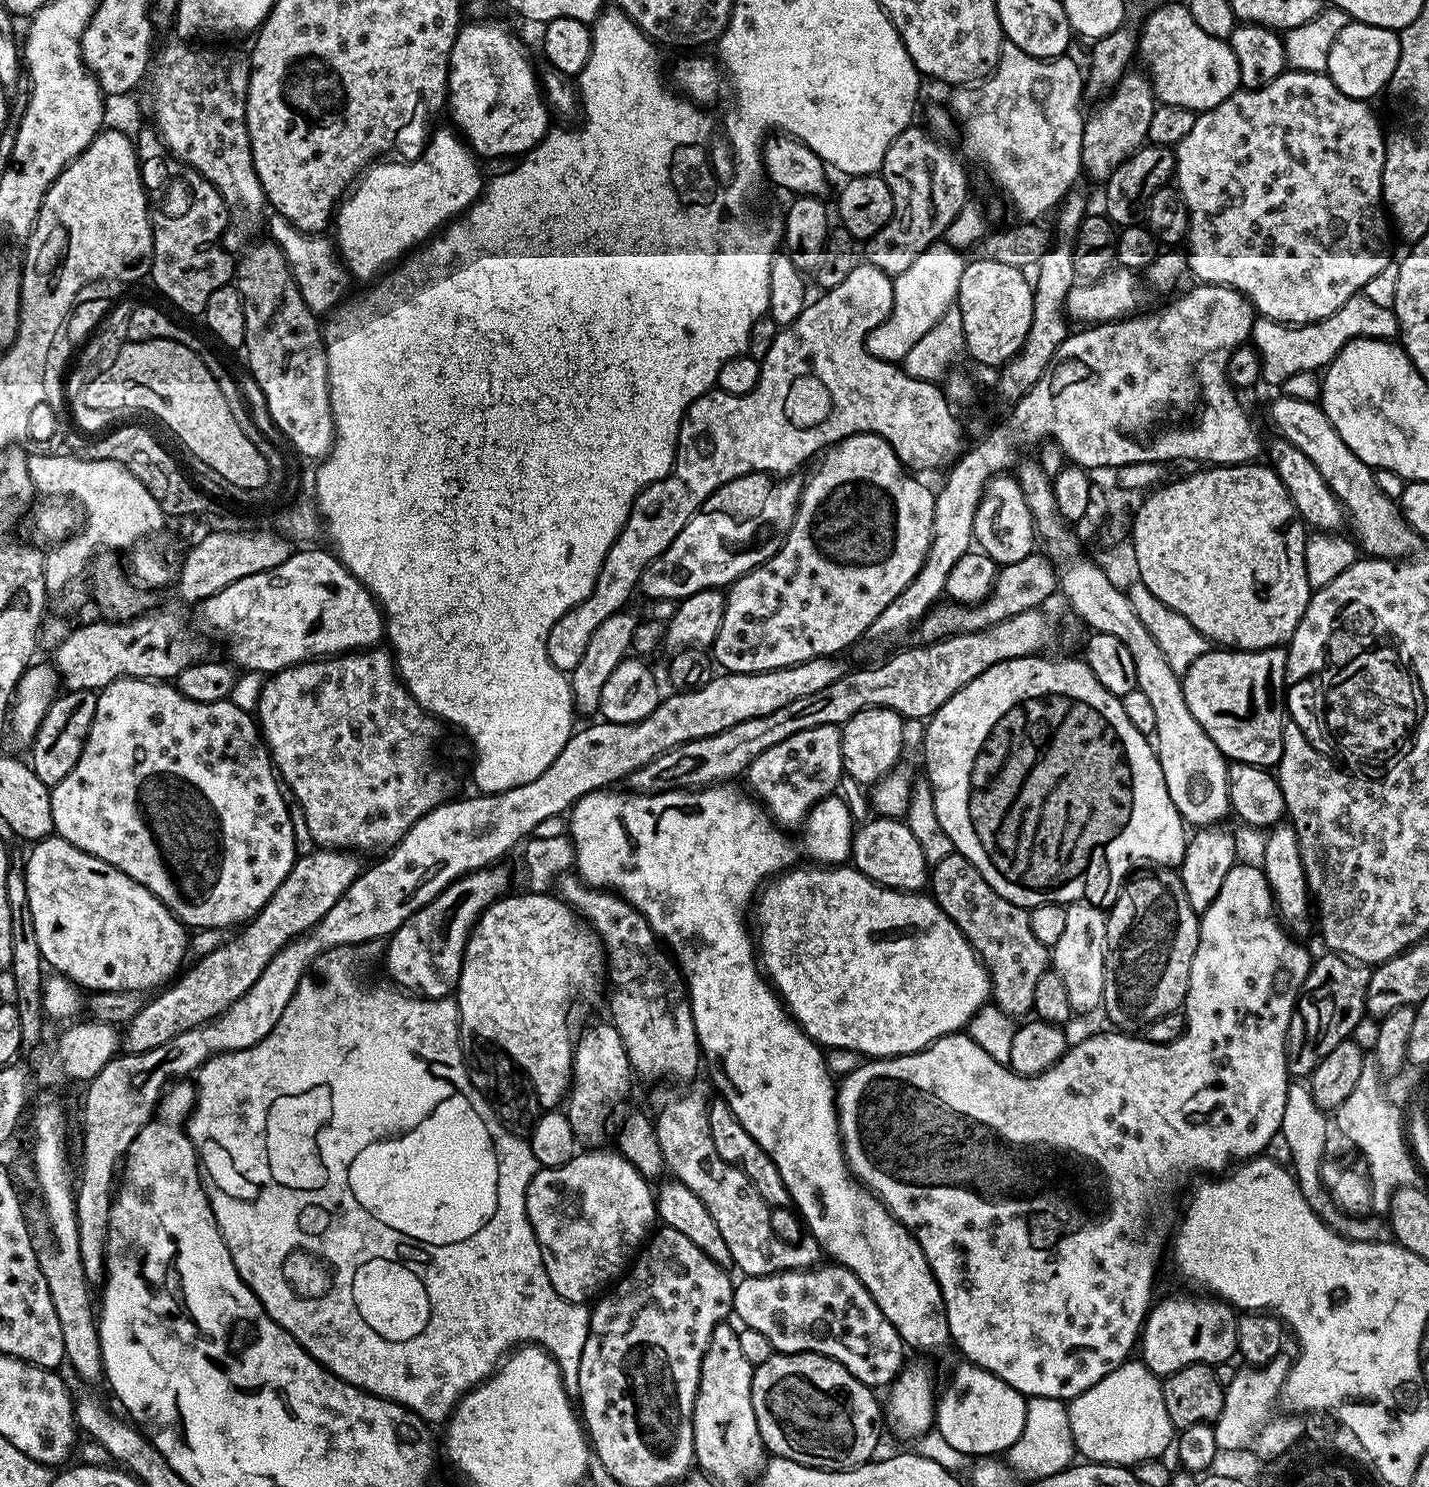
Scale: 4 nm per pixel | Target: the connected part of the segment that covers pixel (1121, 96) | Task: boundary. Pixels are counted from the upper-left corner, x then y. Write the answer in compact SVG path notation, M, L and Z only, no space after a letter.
M1135 70L1129 71L1119 84L1099 101L1093 116L1089 115L1082 130L1082 150L1080 167L1085 177L1107 182L1110 174L1126 162L1138 149L1143 148L1148 140L1150 118L1158 107L1158 101L1152 91L1152 82L1147 75L1140 76Z

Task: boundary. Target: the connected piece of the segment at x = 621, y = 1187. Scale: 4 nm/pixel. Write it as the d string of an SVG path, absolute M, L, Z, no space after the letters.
M580 1150L556 1168L541 1167L526 1190L528 1221L540 1243L546 1274L558 1295L575 1304L588 1304L624 1275L626 1265L649 1239L648 1230L658 1218L649 1181L619 1151L602 1151Z

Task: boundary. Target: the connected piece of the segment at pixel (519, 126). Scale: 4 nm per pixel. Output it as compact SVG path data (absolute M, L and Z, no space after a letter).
M488 22L468 23L457 32L456 41L450 50L446 108L447 111L452 111L451 123L477 157L519 157L536 147L550 130L550 113L538 83L537 69L532 69L532 64L524 53L523 42L518 37L511 36L502 25L484 24Z

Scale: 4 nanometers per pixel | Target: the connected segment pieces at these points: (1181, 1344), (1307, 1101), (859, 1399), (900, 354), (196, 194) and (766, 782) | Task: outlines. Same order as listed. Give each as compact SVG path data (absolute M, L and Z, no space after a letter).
M1172 1296L1169 1300L1153 1303L1142 1335L1138 1341L1139 1351L1144 1351L1142 1363L1155 1376L1167 1378L1188 1364L1218 1365L1231 1361L1237 1355L1236 1318L1231 1304L1219 1298L1191 1300L1188 1296Z
M1292 1082L1289 1083L1286 1098L1286 1107L1283 1110L1283 1121L1280 1123L1280 1136L1281 1139L1285 1140L1288 1150L1292 1156L1294 1166L1292 1165L1293 1173L1296 1177L1299 1189L1302 1190L1303 1197L1306 1198L1308 1203L1310 1203L1311 1209L1318 1214L1326 1224L1328 1224L1340 1235L1344 1235L1350 1240L1354 1241L1379 1241L1383 1239L1388 1232L1387 1225L1385 1221L1378 1216L1364 1216L1364 1217L1353 1217L1351 1215L1345 1214L1337 1203L1333 1200L1329 1192L1326 1190L1323 1180L1321 1178L1321 1168L1322 1163L1326 1160L1326 1146L1328 1144L1328 1126L1330 1130L1330 1124L1326 1122L1327 1115L1325 1111L1322 1111L1320 1107L1317 1106L1315 1100L1313 1100L1312 1093L1309 1087L1302 1082Z
M794 1352L791 1354L774 1354L766 1358L766 1362L755 1365L752 1370L752 1401L754 1402L754 1418L758 1418L758 1430L765 1449L772 1456L781 1456L790 1462L798 1462L811 1468L853 1468L859 1464L869 1463L877 1455L876 1447L880 1444L880 1424L882 1428L882 1404L876 1401L877 1393L865 1386L846 1366L842 1366L829 1356L817 1352Z
M931 244L922 250L922 254L918 254L918 258L914 258L910 270L893 279L890 311L883 322L866 336L869 354L879 360L903 361L910 346L914 346L914 342L918 342L918 338L922 338L922 334L926 334L926 330L930 330L930 326L934 326L934 322L938 322L938 318L942 318L942 314L955 305L966 263L965 257L960 256L963 255L949 244Z
M180 166L168 180L160 205L152 213L152 259L150 273L156 288L176 308L203 313L210 294L234 276L234 256L224 247L224 234L230 228L230 209L220 191L202 174Z
M827 724L814 726L814 730L802 730L802 734L793 734L791 738L786 738L786 742L778 742L778 746L762 750L762 754L758 754L758 758L754 758L749 766L746 781L748 780L747 787L754 793L755 799L763 805L777 825L800 826L808 817L808 811L819 800L824 800L837 791L836 783L844 775L840 728L835 724Z

